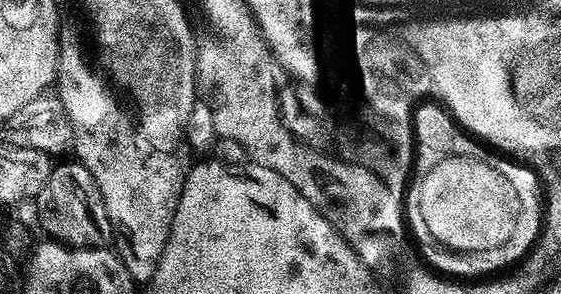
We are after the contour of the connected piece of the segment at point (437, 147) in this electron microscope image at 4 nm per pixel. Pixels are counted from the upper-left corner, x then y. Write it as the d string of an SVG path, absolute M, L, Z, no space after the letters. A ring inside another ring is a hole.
M423 101L414 108L409 120L409 126L413 136L413 175L416 180L423 179L433 165L441 165L441 161L453 157L465 157L466 159L480 159L485 165L497 169L509 181L511 191L515 194L516 204L527 213L540 212L541 209L541 186L536 168L526 167L523 163L514 163L514 158L503 153L496 153L488 149L474 135L463 130L455 121L454 115L446 107L438 102L427 103ZM420 105L420 107L419 107ZM495 154L495 155L494 155Z

